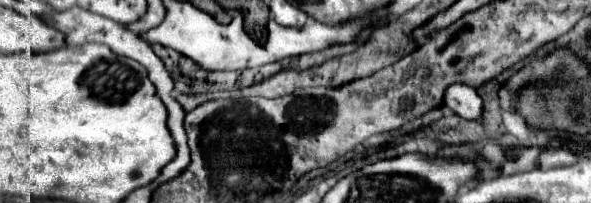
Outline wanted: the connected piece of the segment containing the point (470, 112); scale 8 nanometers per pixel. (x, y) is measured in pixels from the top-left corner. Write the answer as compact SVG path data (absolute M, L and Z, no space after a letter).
M452 83L444 91L444 105L452 109L452 113L464 119L478 119L482 113L482 99L474 87L464 83Z

